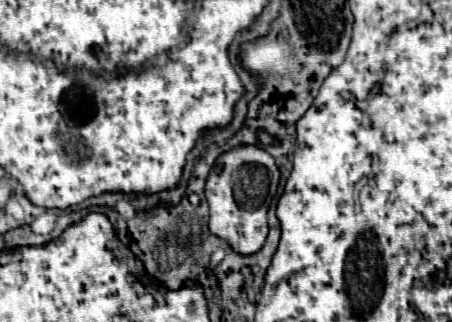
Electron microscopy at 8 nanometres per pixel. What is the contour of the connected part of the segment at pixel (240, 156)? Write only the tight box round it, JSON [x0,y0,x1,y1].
[206,145,280,255]

